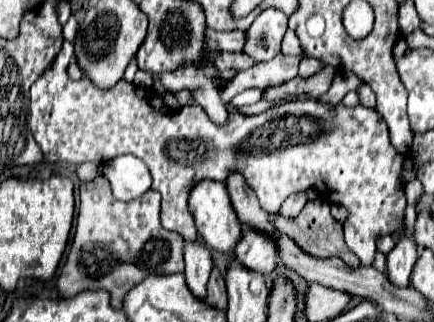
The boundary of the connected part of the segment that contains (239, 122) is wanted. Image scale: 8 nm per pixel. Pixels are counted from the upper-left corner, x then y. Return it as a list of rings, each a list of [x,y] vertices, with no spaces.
[[[66,42],[54,62],[54,66],[50,70],[46,70],[46,74],[30,88],[30,103],[29,103],[29,119],[28,126],[32,132],[34,140],[40,144],[42,152],[44,152],[44,158],[48,162],[70,162],[70,164],[82,164],[82,162],[96,162],[96,164],[104,164],[120,154],[134,154],[138,156],[140,160],[144,160],[144,164],[148,166],[150,174],[152,174],[152,188],[156,192],[160,192],[162,196],[162,208],[160,208],[160,224],[166,228],[166,230],[174,230],[178,232],[184,242],[194,242],[198,238],[198,232],[196,232],[196,226],[194,226],[194,220],[192,220],[192,214],[188,210],[188,194],[190,190],[200,182],[200,180],[216,180],[216,182],[226,182],[228,176],[232,172],[238,172],[244,176],[246,184],[254,190],[254,194],[258,196],[260,200],[260,206],[270,212],[270,214],[276,214],[280,204],[294,192],[304,192],[306,188],[314,188],[318,192],[318,196],[328,202],[328,204],[342,204],[346,206],[348,210],[348,220],[344,222],[344,240],[346,240],[346,246],[360,258],[360,262],[364,266],[370,266],[372,260],[374,260],[374,254],[376,254],[376,238],[382,236],[382,234],[392,234],[396,230],[404,230],[402,228],[402,216],[404,216],[404,190],[398,188],[398,182],[400,182],[400,172],[402,172],[402,164],[404,164],[404,156],[398,154],[394,150],[394,146],[390,144],[390,138],[388,138],[388,128],[386,128],[386,122],[380,118],[380,114],[376,110],[370,110],[370,108],[364,108],[364,106],[356,106],[356,108],[344,108],[342,104],[338,104],[336,108],[334,106],[324,106],[320,104],[318,100],[296,100],[296,102],[288,102],[284,106],[276,106],[276,108],[270,108],[262,114],[256,114],[256,116],[242,116],[238,112],[230,114],[226,124],[224,126],[216,126],[214,122],[210,122],[208,114],[200,108],[200,106],[184,106],[180,112],[176,110],[170,110],[162,100],[160,96],[152,94],[152,96],[146,96],[146,90],[142,88],[136,88],[134,84],[128,84],[126,80],[120,80],[114,88],[110,90],[98,90],[86,76],[78,82],[72,82],[68,76],[66,76]]]

